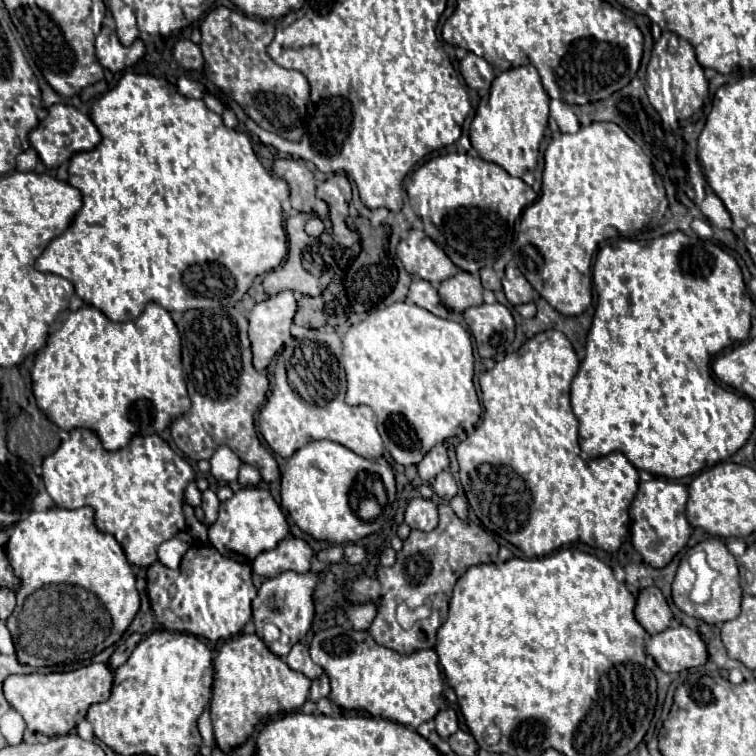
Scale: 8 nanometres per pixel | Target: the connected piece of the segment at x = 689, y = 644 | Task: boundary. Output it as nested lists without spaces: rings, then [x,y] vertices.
[[[687,626],[667,628],[651,636],[647,652],[663,672],[681,672],[707,662],[707,646],[703,638]]]

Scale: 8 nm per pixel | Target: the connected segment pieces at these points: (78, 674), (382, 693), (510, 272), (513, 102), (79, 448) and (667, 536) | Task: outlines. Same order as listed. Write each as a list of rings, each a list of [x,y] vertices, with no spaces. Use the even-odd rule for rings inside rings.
[[[89,664],[71,672],[49,674],[13,674],[3,682],[7,702],[23,716],[29,732],[43,732],[47,736],[67,734],[87,714],[87,708],[95,702],[105,702],[111,696],[113,670],[109,664]]]
[[[333,626],[313,636],[311,660],[329,676],[329,698],[339,708],[365,710],[371,716],[417,728],[419,724],[433,720],[443,704],[443,678],[437,654],[433,650],[399,654],[377,644],[367,632]]]
[[[509,264],[509,266],[505,268],[503,292],[505,292],[507,300],[509,300],[513,306],[527,304],[527,302],[533,300],[533,288],[531,288],[531,284],[523,278],[523,274],[517,270],[515,264]]]
[[[527,64],[521,68],[511,68],[507,72],[501,72],[495,82],[491,84],[491,94],[487,106],[481,106],[471,122],[471,146],[479,152],[479,156],[487,162],[495,162],[501,168],[505,168],[511,176],[523,176],[527,170],[535,170],[537,158],[539,158],[539,142],[543,140],[545,128],[549,118],[549,94],[541,86],[539,72],[535,66]]]
[[[77,428],[71,432],[71,438],[57,448],[57,452],[43,460],[43,482],[53,502],[61,508],[91,506],[95,510],[97,528],[101,532],[113,534],[125,550],[127,560],[139,568],[149,568],[151,564],[155,564],[159,560],[157,548],[185,528],[181,500],[187,484],[193,478],[195,474],[189,462],[175,454],[171,446],[157,434],[135,436],[125,448],[109,452],[101,446],[101,440],[93,430]]]
[[[651,478],[639,484],[635,502],[631,504],[631,542],[643,560],[653,568],[667,566],[673,556],[685,548],[691,536],[691,524],[685,516],[687,486],[665,478]]]

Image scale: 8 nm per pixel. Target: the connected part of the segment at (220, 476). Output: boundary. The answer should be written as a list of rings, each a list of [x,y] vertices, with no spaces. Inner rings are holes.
[[[221,446],[209,462],[211,462],[211,474],[215,476],[215,480],[225,482],[225,484],[237,482],[241,462],[231,450],[227,450],[227,446]]]

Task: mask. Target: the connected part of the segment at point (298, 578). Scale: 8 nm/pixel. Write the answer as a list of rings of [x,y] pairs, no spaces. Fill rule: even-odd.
[[[283,572],[275,578],[267,578],[255,600],[253,600],[253,622],[255,622],[255,632],[257,636],[263,638],[263,626],[267,622],[275,624],[281,630],[281,638],[269,644],[269,650],[275,656],[287,656],[291,646],[297,644],[301,638],[305,638],[305,634],[311,628],[313,622],[313,588],[315,588],[315,580],[317,576],[313,572],[307,574],[295,574],[295,572]]]

